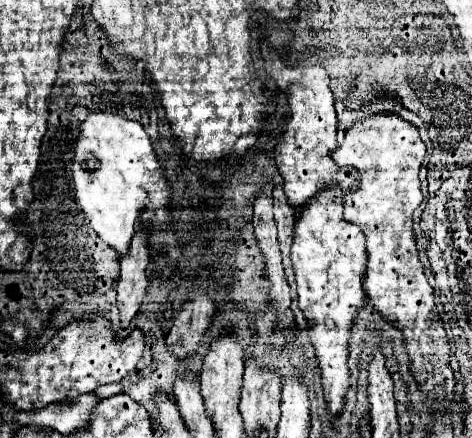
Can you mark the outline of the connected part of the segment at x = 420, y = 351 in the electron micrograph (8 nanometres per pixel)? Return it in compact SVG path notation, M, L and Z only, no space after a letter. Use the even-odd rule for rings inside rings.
M376 114L366 118L364 122L356 124L352 130L346 132L344 144L332 152L332 158L338 166L354 166L362 180L358 190L346 192L344 198L344 220L358 224L362 232L366 234L366 250L368 250L368 270L364 276L364 290L366 298L370 300L372 308L382 314L384 320L388 320L392 326L396 326L402 332L402 342L406 346L406 354L410 356L408 368L414 376L416 384L420 386L420 392L438 402L454 402L454 386L456 378L448 362L448 340L446 332L442 328L442 318L438 314L438 308L434 304L434 290L428 284L428 278L424 276L422 264L418 260L416 250L416 236L412 230L412 214L422 202L420 192L420 178L418 170L426 156L426 146L418 134L418 128L410 122L404 122L402 118L394 114Z

